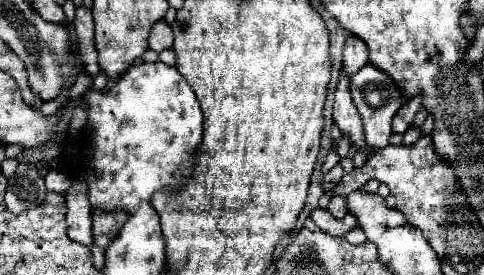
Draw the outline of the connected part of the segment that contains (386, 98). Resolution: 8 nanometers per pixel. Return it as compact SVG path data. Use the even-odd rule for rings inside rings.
M366 64L356 74L350 76L350 94L352 94L354 106L362 116L368 146L372 148L388 146L388 138L392 134L392 118L398 112L398 108L404 104L404 98L400 96L400 90L396 90L396 84L392 82L392 78L388 78L382 70L376 70L376 66Z

